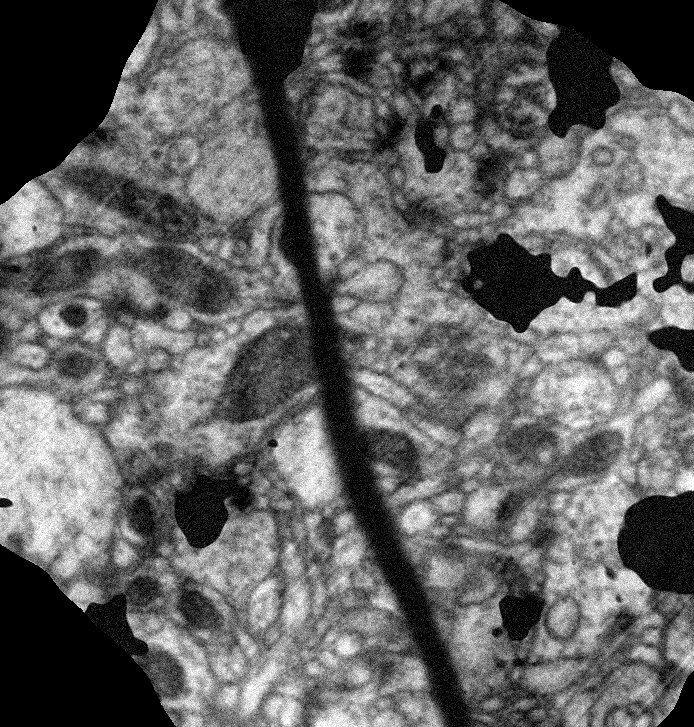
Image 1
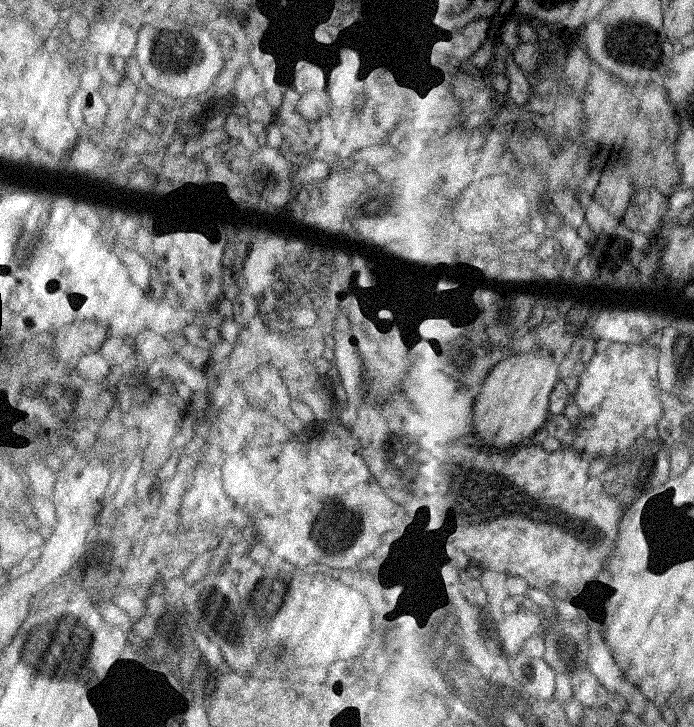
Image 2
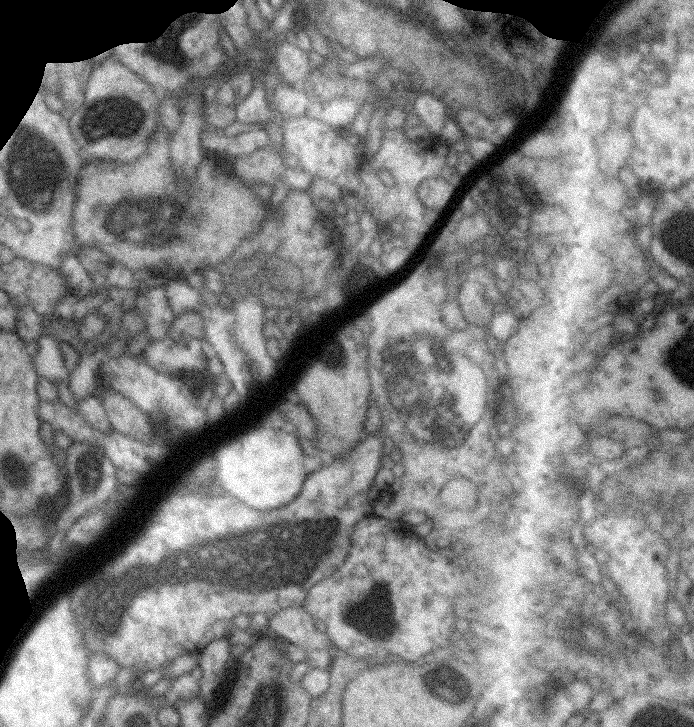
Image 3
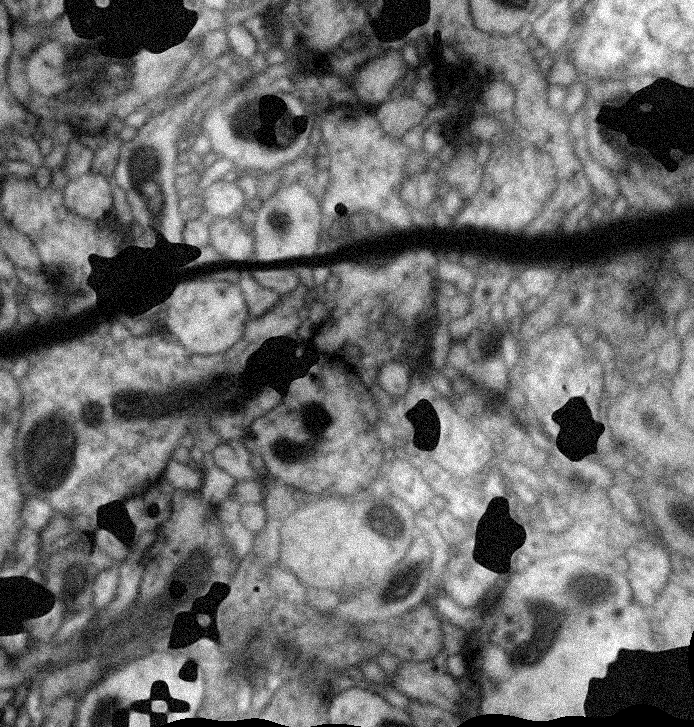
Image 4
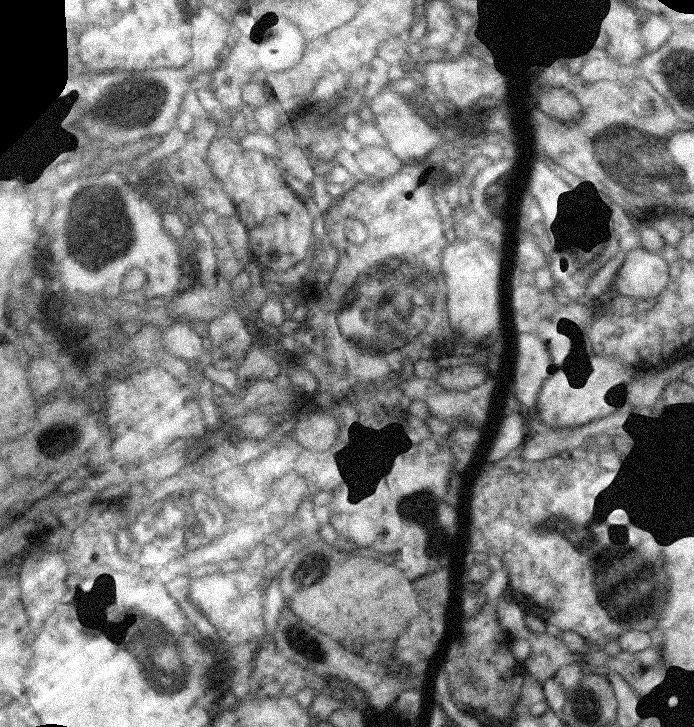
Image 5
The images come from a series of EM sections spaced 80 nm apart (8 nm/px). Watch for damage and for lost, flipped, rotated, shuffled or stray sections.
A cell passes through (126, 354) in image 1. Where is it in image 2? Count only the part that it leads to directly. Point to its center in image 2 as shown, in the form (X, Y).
(518, 626)

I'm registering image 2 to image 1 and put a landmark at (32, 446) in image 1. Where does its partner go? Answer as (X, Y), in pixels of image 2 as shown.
(643, 612)

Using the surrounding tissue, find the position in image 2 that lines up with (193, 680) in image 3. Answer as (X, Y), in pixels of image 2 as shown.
(518, 609)

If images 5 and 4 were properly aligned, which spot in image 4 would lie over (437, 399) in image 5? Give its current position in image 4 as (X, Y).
(302, 302)

